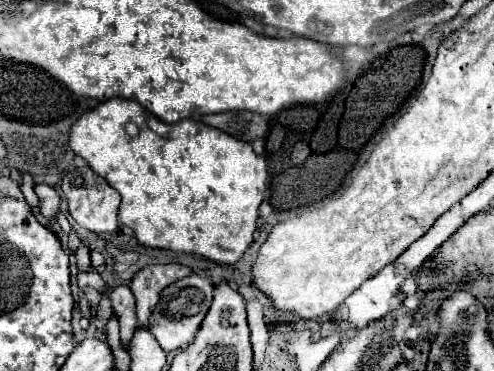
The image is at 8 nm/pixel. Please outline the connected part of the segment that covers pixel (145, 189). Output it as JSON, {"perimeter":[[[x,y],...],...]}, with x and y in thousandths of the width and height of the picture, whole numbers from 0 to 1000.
{"perimeter":[[[229,264],[229,270],[213,270],[204,280],[196,280],[192,291],[168,302],[168,313],[144,340],[140,350],[140,399],[176,431],[176,442],[184,447],[184,458],[200,474],[209,474],[245,528],[241,550],[241,593],[247,606],[257,609],[273,625],[273,642],[281,658],[289,663],[306,663],[306,668],[342,668],[354,679],[387,679],[387,685],[403,685],[411,695],[423,695],[431,706],[443,712],[476,712],[496,674],[504,668],[504,658],[512,652],[512,625],[520,615],[520,555],[532,544],[532,518],[543,507],[543,461],[536,447],[536,431],[520,426],[520,415],[512,410],[508,388],[476,377],[472,367],[460,367],[455,356],[443,356],[439,345],[427,345],[403,323],[366,323],[354,334],[334,334],[322,318],[306,313],[302,296],[285,291],[285,280],[277,275],[261,275],[249,264]]]}

